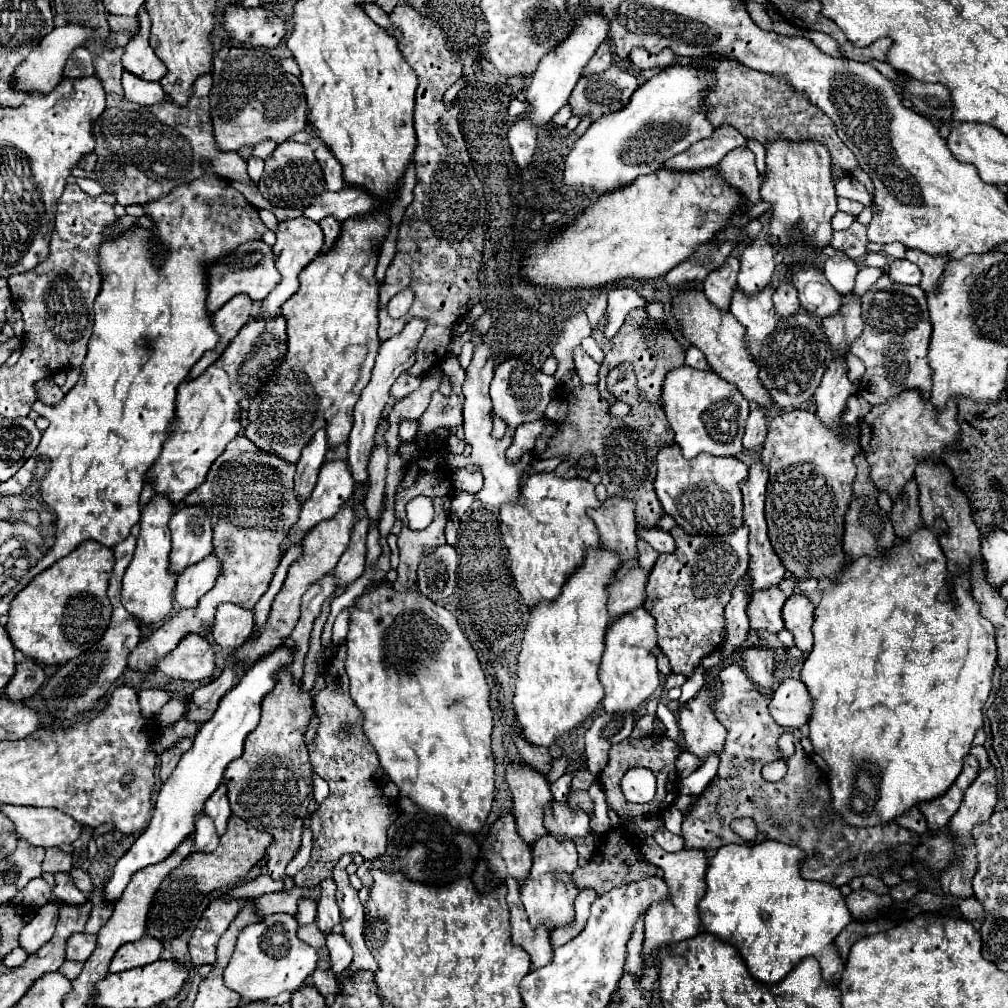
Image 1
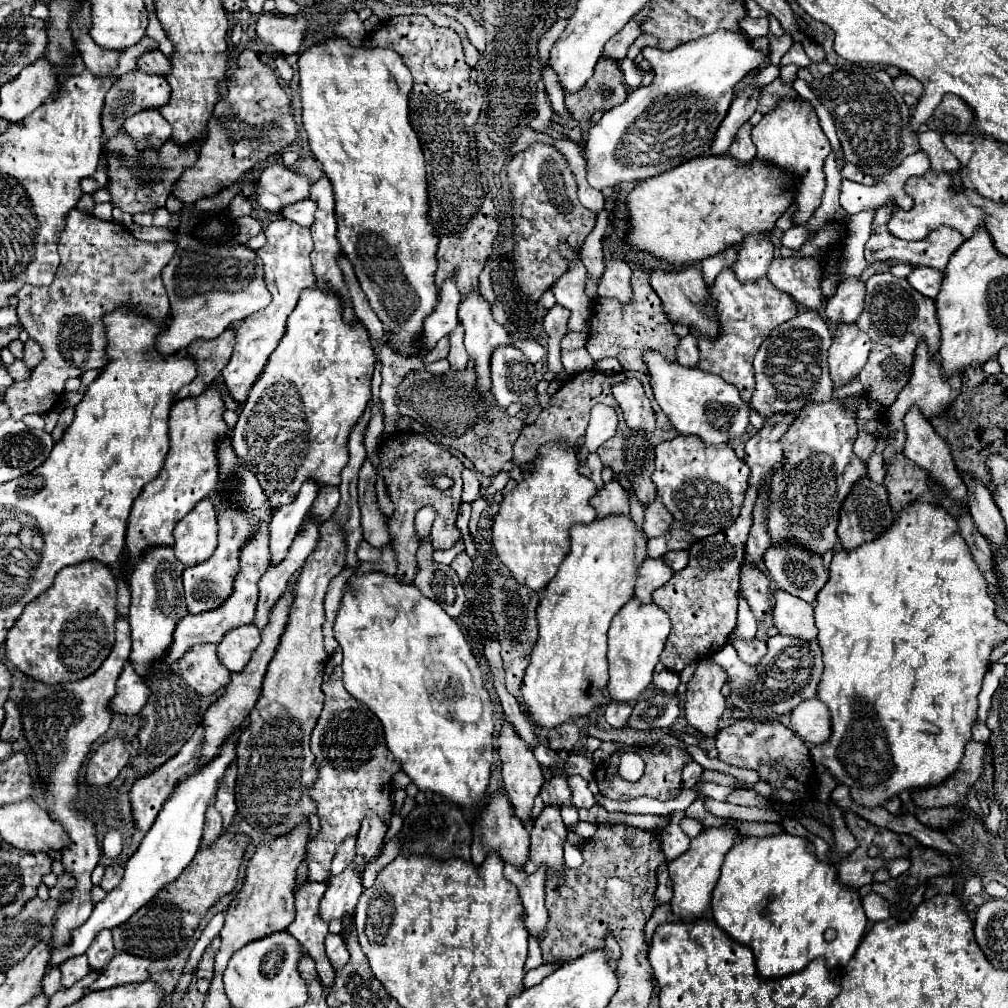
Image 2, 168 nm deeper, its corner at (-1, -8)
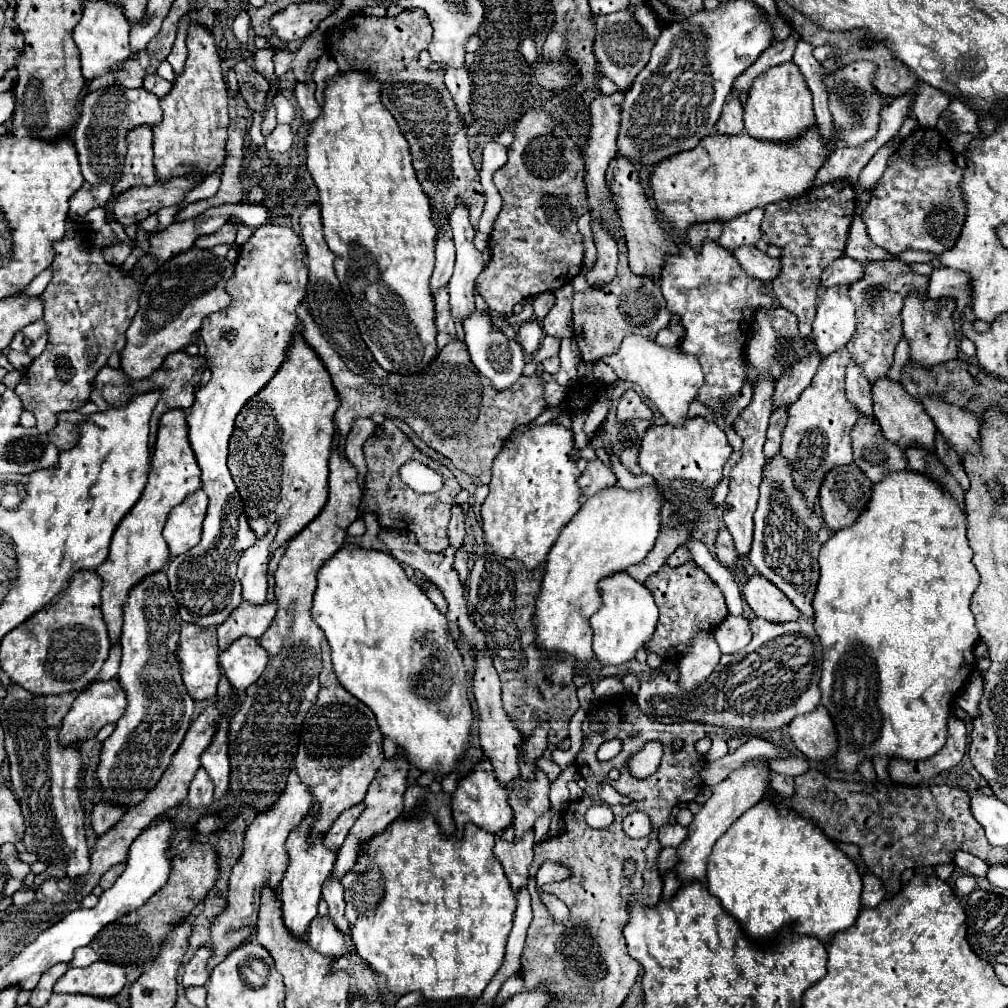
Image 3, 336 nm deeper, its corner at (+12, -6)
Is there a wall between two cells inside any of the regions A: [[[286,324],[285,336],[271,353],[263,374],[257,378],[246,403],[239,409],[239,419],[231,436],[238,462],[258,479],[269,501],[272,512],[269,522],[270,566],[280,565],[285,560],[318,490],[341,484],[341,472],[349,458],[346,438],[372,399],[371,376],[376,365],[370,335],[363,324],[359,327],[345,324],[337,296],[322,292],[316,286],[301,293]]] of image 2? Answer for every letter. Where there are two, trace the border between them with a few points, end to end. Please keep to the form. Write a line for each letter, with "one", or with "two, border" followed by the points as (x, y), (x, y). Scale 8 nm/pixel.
A: two, border (319, 488), (312, 480), (307, 480), (290, 502), (272, 512)

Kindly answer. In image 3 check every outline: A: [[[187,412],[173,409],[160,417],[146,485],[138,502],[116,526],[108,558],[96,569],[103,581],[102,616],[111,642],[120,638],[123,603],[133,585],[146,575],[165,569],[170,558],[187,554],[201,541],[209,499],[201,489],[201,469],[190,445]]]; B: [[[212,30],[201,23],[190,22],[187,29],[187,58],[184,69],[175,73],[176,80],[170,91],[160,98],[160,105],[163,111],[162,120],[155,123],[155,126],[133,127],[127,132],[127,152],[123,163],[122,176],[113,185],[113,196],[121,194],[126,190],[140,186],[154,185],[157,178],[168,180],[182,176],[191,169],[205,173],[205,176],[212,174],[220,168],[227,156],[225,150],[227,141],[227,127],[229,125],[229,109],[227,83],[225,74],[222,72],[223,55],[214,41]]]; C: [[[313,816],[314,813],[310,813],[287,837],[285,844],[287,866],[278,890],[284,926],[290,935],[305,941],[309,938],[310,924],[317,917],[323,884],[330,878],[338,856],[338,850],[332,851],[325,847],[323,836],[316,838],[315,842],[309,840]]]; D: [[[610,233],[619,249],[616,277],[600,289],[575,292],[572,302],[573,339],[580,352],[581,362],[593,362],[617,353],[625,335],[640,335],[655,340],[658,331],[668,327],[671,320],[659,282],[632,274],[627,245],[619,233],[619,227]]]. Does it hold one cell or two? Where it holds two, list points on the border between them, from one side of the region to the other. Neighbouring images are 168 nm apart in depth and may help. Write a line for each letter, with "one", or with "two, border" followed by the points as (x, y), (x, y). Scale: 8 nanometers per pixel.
A: two, border (200, 489), (198, 488), (188, 494), (167, 515), (162, 535), (171, 557)
B: two, border (153, 126), (152, 161), (157, 177)
C: one
D: one

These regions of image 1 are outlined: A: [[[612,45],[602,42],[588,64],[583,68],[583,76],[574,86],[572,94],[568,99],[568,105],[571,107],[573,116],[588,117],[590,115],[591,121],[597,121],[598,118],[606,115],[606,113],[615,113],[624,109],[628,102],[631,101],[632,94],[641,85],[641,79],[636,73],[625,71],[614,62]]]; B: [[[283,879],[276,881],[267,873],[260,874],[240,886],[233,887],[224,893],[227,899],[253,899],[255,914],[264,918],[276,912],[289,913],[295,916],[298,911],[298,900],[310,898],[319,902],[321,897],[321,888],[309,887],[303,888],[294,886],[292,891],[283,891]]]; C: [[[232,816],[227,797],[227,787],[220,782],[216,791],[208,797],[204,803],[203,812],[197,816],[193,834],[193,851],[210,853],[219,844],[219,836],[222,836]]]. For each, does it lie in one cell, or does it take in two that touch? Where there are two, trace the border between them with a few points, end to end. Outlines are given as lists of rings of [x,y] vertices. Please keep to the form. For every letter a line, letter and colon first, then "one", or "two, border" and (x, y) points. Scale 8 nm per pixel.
A: two, border (614, 62), (603, 71), (583, 76)
B: two, border (282, 890), (260, 894), (253, 900)
C: two, border (202, 813), (212, 821), (213, 827), (219, 835)

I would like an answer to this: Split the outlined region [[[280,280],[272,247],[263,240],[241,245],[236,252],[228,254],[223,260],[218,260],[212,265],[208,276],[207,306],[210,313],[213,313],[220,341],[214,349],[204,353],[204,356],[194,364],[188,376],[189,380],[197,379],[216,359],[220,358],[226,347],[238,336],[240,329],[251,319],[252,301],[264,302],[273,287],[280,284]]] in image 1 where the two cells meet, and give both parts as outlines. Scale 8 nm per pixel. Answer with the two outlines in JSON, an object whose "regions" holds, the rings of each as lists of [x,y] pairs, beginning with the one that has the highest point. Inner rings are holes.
{"regions":[[[[263,240],[248,242],[248,244],[241,245],[236,252],[223,257],[223,260],[218,260],[209,270],[208,310],[214,314],[227,301],[239,294],[248,295],[253,301],[264,302],[264,299],[268,297],[273,287],[280,284],[280,280],[280,272],[275,264],[271,245],[268,245]]],[[[235,295],[214,312],[213,320],[220,335],[219,344],[211,351],[204,353],[204,356],[194,364],[188,376],[189,380],[197,379],[202,375],[216,359],[220,358],[231,341],[238,336],[240,329],[251,319],[252,301],[248,295]]]]}

